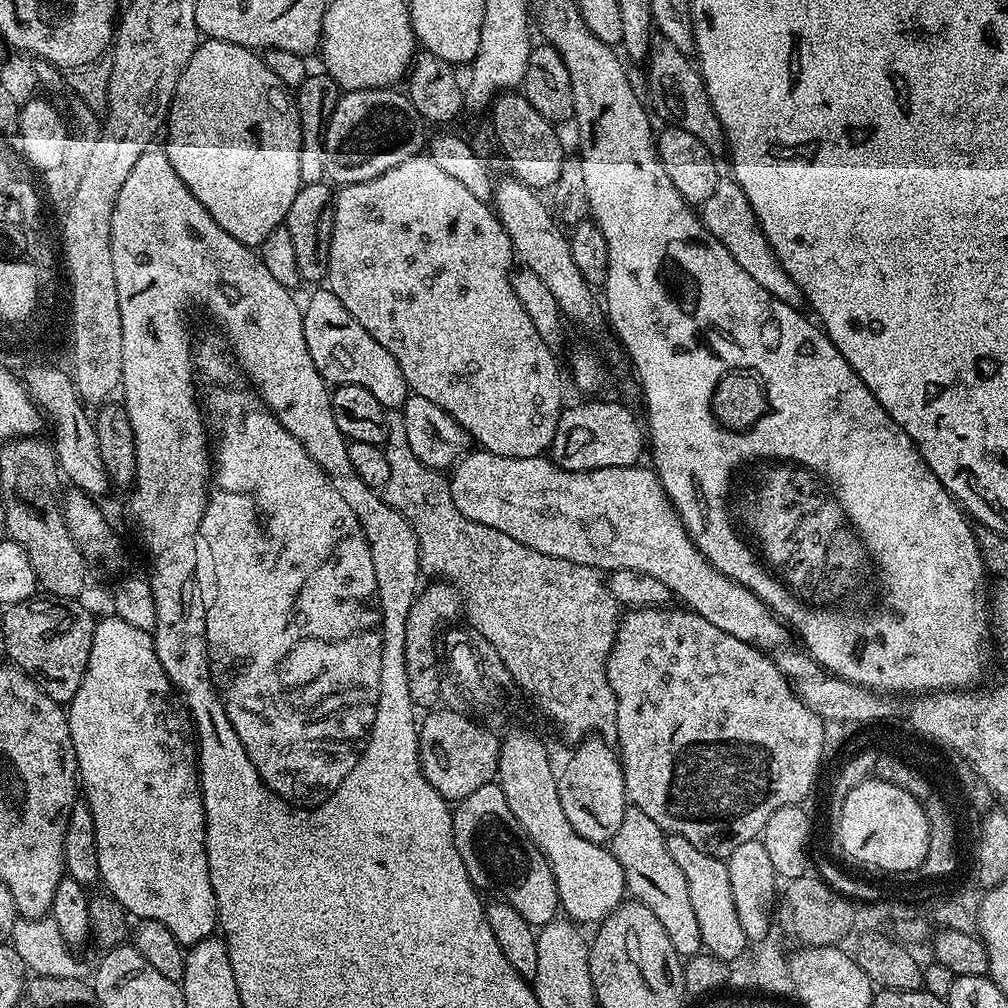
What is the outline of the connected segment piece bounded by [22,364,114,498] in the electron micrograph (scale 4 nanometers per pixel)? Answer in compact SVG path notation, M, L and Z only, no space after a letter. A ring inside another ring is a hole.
M36 364L22 376L24 386L28 389L28 397L42 409L43 415L52 419L52 428L56 431L54 447L56 462L63 479L68 480L77 491L87 496L101 498L114 488L108 476L106 466L102 466L102 458L98 451L98 434L91 415L87 416L86 405L76 392L76 384L71 375L52 364Z

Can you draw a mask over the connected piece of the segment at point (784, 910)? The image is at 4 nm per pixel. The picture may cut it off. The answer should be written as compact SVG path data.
M809 872L803 875L802 878L789 881L785 885L785 888L785 892L783 889L779 902L777 903L774 920L777 929L780 928L788 939L797 943L796 945L814 948L835 947L842 942L840 940L844 939L853 928L856 920L855 908L857 908L855 903L839 892L834 891L818 874Z

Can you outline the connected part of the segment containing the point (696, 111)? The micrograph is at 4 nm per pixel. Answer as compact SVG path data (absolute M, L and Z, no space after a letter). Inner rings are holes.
M663 38L653 39L652 45L648 48L646 67L648 67L646 100L651 111L668 120L664 122L671 122L675 127L686 130L686 134L694 134L694 138L698 138L698 142L702 142L702 146L706 146L706 150L710 150L713 156L723 157L726 152L726 141L722 122L718 122L714 114L714 106L704 89L704 79L700 76L699 67L684 52Z

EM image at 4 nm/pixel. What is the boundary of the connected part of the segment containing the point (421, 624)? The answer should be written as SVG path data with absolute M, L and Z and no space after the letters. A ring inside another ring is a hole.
M432 582L428 589L421 591L406 614L406 642L404 661L406 662L406 686L410 686L413 705L424 710L431 709L442 696L439 682L442 679L442 660L438 655L438 637L441 635L443 620L452 620L462 612L462 597L448 582ZM421 704L421 705L420 705ZM432 704L432 705L431 705Z

